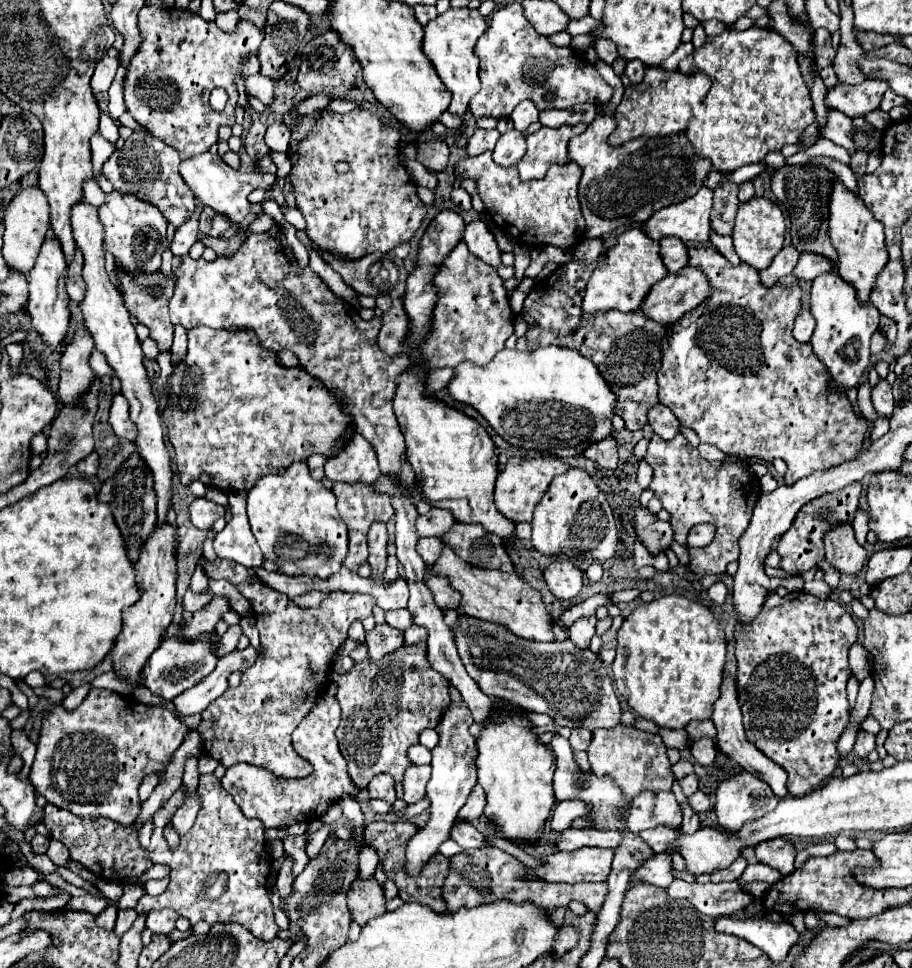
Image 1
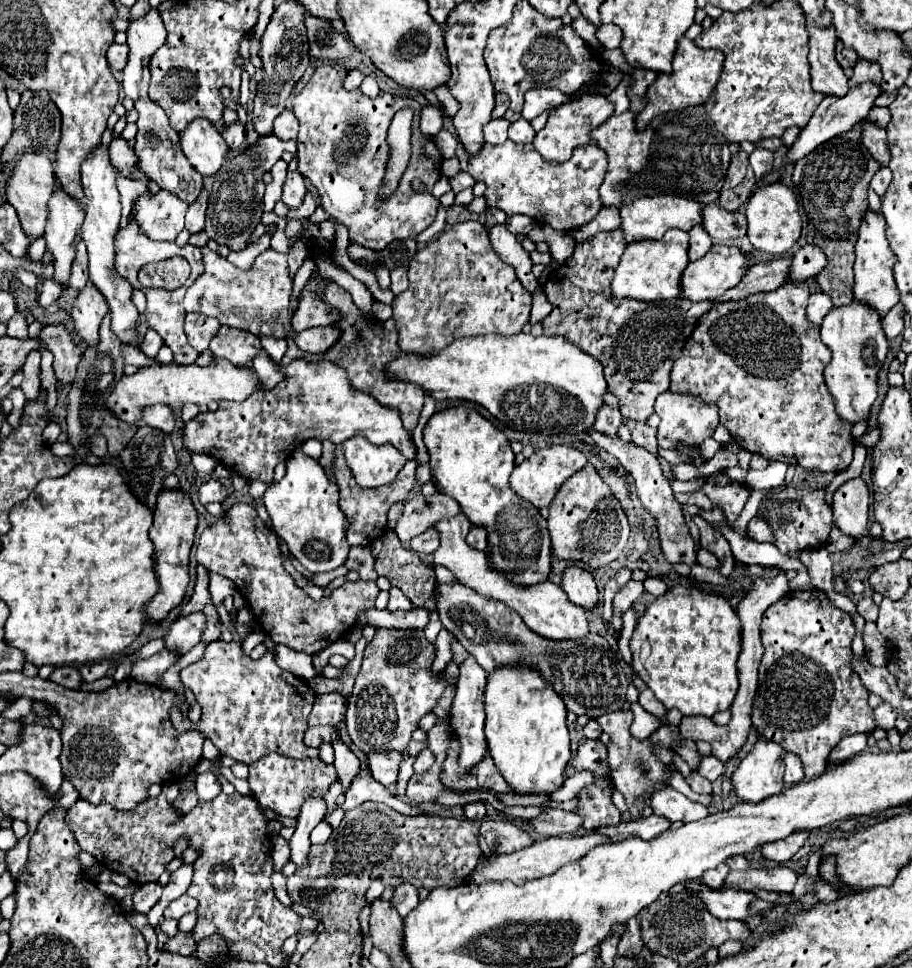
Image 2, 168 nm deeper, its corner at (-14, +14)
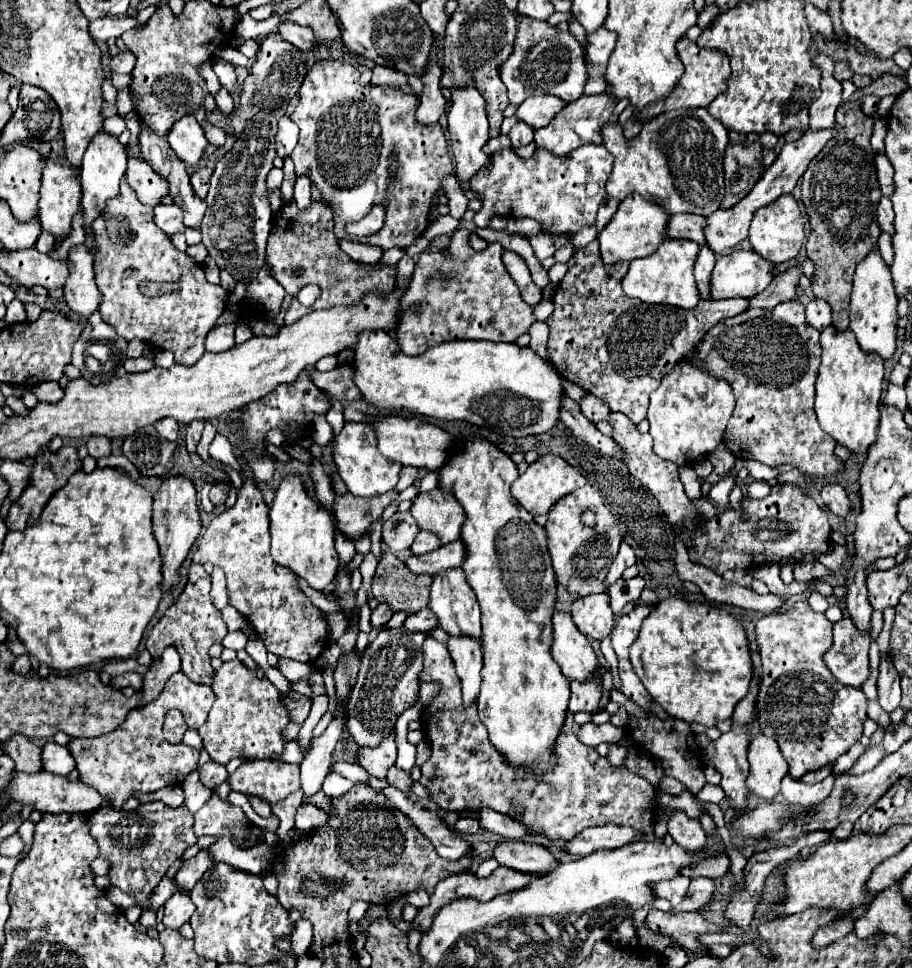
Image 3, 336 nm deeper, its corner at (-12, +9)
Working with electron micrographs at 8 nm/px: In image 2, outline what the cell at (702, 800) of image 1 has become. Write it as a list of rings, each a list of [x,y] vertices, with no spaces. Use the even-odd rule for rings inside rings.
[[[692,774],[686,778],[688,786],[698,792],[698,794],[712,794],[712,782],[708,782],[706,778],[702,778],[700,774]]]

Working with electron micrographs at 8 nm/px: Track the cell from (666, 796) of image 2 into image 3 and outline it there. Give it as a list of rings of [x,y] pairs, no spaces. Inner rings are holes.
[[[672,811],[668,817],[668,833],[674,837],[674,843],[686,851],[698,851],[706,845],[708,835],[704,833],[698,819],[688,817],[684,811]]]

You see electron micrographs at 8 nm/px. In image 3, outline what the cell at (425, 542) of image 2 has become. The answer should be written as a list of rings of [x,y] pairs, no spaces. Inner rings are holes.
[[[420,531],[420,533],[416,535],[412,547],[410,547],[410,553],[412,553],[412,555],[426,555],[426,553],[438,549],[438,547],[440,547],[440,539],[438,539],[434,533],[430,533],[430,531]]]

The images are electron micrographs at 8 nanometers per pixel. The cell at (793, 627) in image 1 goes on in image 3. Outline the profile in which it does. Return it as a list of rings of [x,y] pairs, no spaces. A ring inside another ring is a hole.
[[[798,601],[788,611],[776,611],[758,619],[756,643],[762,657],[762,681],[756,703],[760,731],[764,735],[772,735],[778,741],[778,747],[790,767],[788,773],[794,779],[800,779],[810,771],[822,769],[824,765],[832,765],[862,737],[862,723],[868,717],[868,699],[862,689],[844,687],[842,683],[836,683],[828,667],[824,667],[824,651],[832,647],[832,623],[826,619],[824,613],[812,611],[808,601]]]

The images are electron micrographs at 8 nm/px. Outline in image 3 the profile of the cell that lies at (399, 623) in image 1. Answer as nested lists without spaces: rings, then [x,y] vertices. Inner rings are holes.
[[[380,603],[374,611],[372,611],[372,617],[370,617],[370,621],[372,621],[372,625],[384,625],[390,617],[392,617],[392,609],[386,605],[386,603]]]

